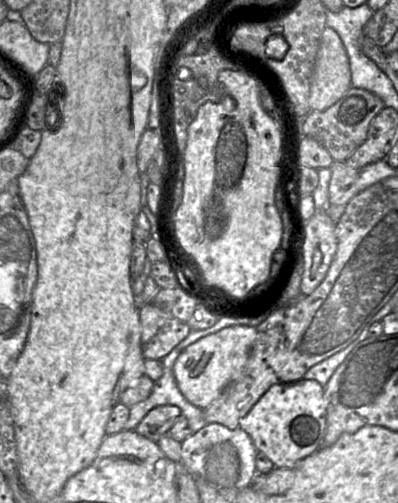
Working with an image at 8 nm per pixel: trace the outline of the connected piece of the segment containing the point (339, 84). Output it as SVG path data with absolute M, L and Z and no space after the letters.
M325 27L311 76L311 111L323 111L335 104L351 88L349 59L335 30Z

